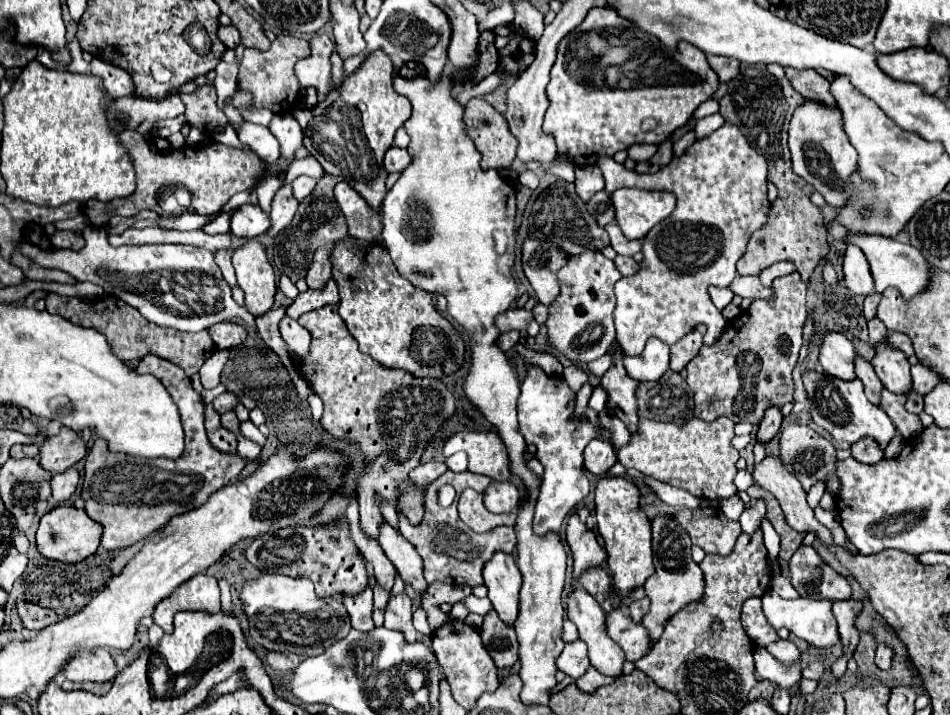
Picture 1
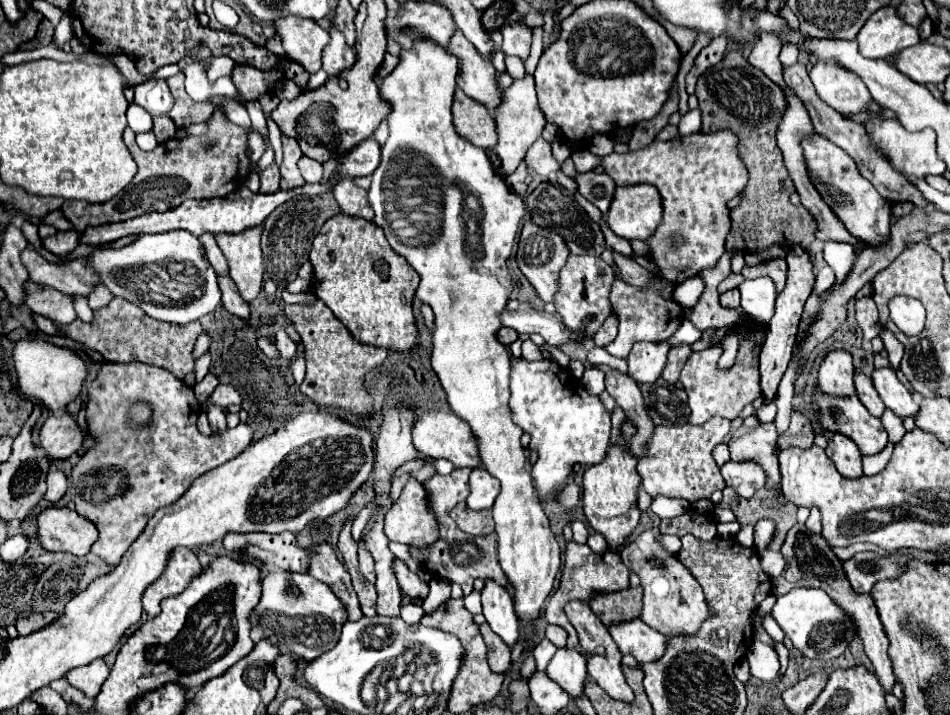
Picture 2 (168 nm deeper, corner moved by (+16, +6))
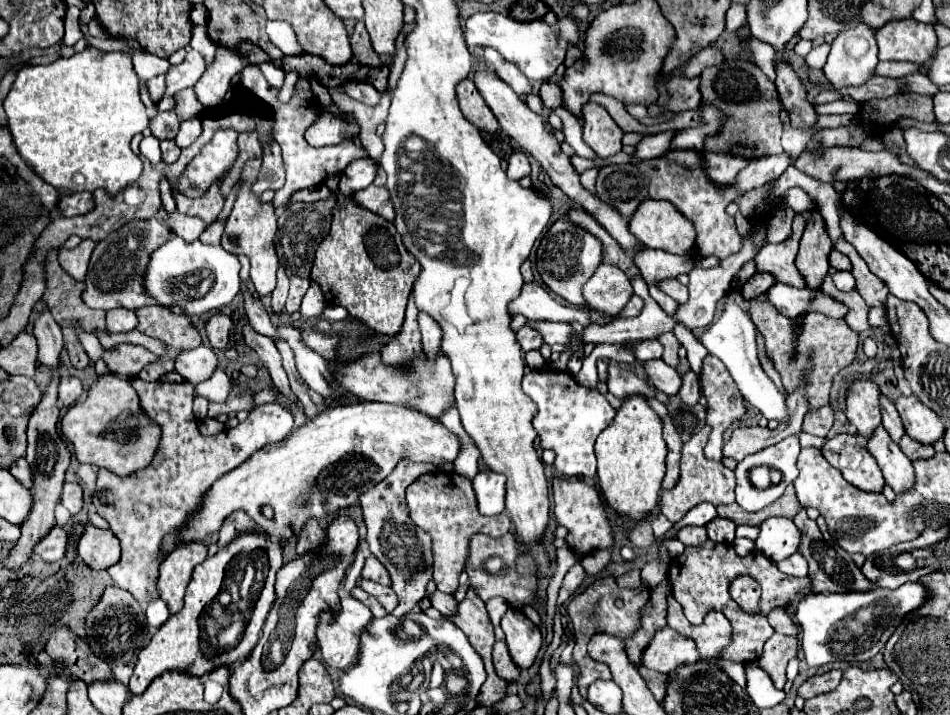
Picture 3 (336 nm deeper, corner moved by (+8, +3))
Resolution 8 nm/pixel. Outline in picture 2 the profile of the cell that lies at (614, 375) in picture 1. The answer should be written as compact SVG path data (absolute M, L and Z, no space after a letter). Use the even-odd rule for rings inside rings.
M608 370L606 372L606 392L616 400L618 406L624 408L626 416L638 428L636 436L630 442L630 450L636 456L648 456L648 440L652 438L656 424L652 422L652 418L648 414L648 408L644 404L638 384L630 376L626 376L618 370Z

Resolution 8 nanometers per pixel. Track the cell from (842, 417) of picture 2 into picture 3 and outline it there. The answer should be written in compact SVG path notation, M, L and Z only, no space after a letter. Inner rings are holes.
M876 427L876 431L864 441L864 447L872 453L872 457L880 465L880 471L884 473L886 483L896 493L902 493L912 487L914 483L912 461L900 451L900 447L892 441L884 427Z

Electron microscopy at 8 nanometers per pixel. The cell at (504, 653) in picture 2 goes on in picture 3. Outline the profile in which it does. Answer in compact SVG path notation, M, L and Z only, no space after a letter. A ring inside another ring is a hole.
M496 641L494 643L494 667L498 677L506 679L506 681L516 681L520 675L520 667L516 667L516 663L512 663L512 657L508 655L508 647L504 641Z

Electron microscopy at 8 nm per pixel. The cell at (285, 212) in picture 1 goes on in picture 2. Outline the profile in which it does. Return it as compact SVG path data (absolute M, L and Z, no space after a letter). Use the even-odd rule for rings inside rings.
M272 162L264 172L260 172L260 192L262 194L272 194L278 190L278 180L280 180L280 172L278 172L278 164Z

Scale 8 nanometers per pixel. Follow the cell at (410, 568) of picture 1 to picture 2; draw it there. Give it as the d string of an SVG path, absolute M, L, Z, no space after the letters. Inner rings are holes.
M396 560L394 568L396 568L398 584L406 596L410 596L410 598L426 598L428 596L428 584L424 580L420 580L414 572L410 572L406 568L406 564Z

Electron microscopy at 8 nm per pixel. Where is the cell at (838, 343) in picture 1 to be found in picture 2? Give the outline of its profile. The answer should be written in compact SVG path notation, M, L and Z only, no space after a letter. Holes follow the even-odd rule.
M844 350L830 352L820 364L818 386L830 396L854 396L854 366L852 356Z

